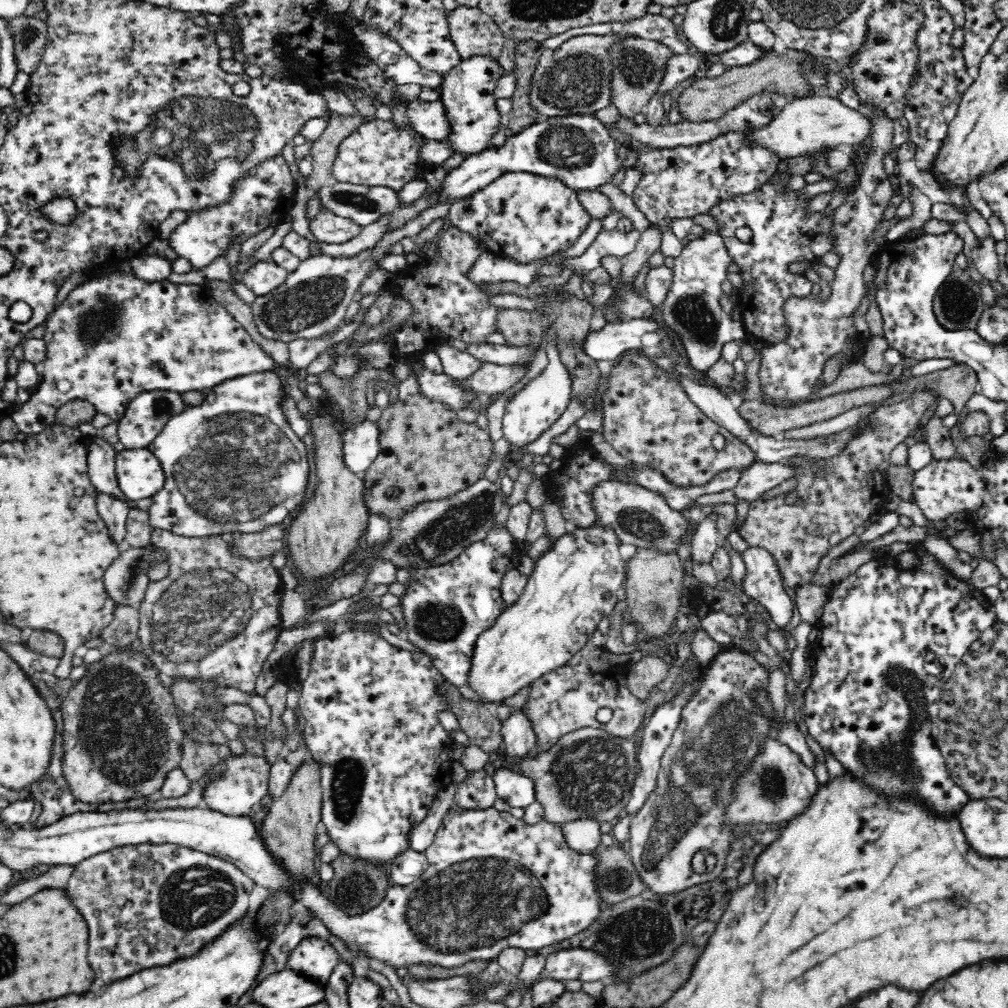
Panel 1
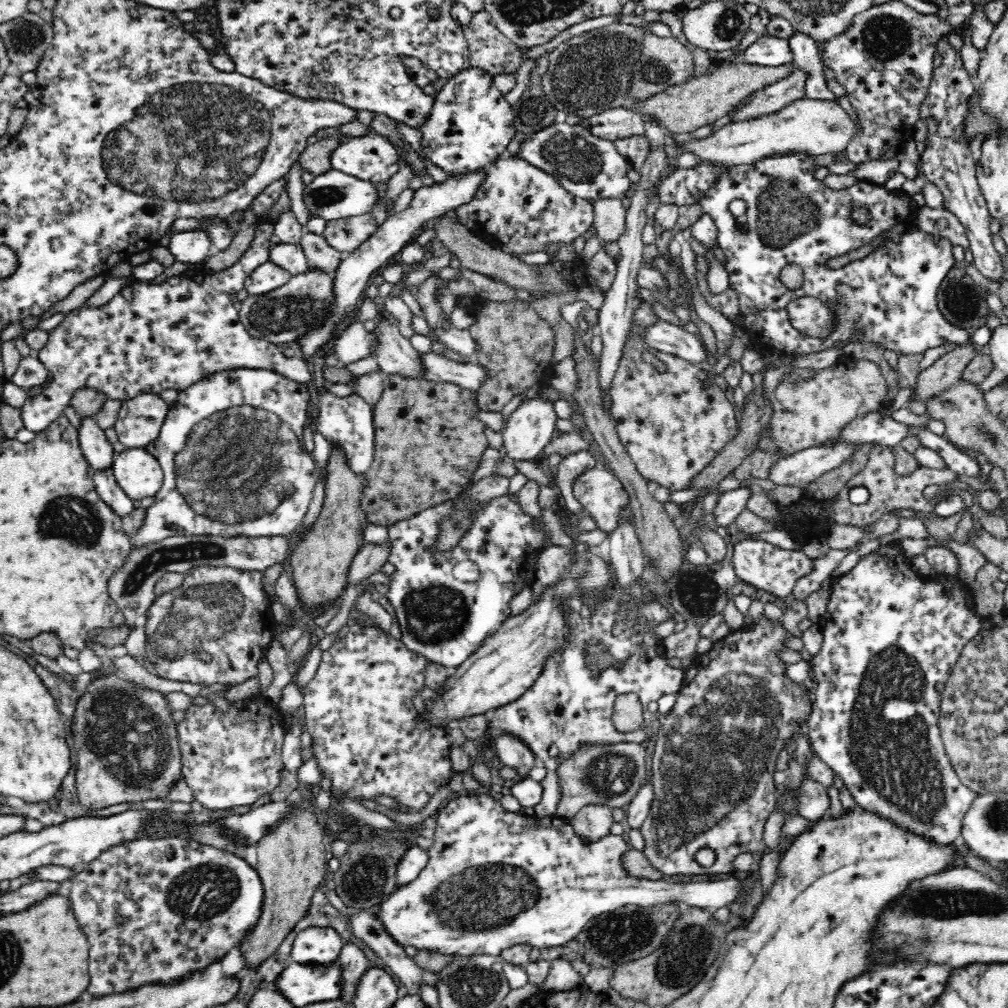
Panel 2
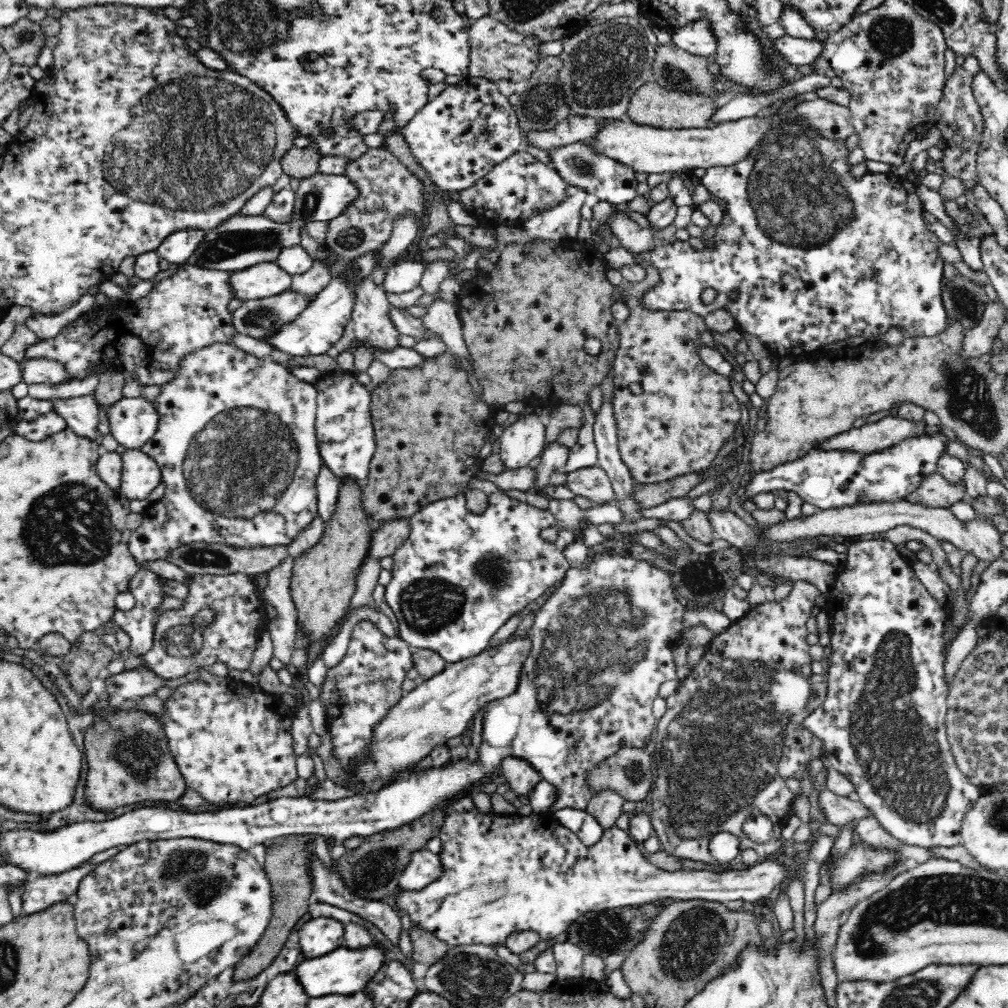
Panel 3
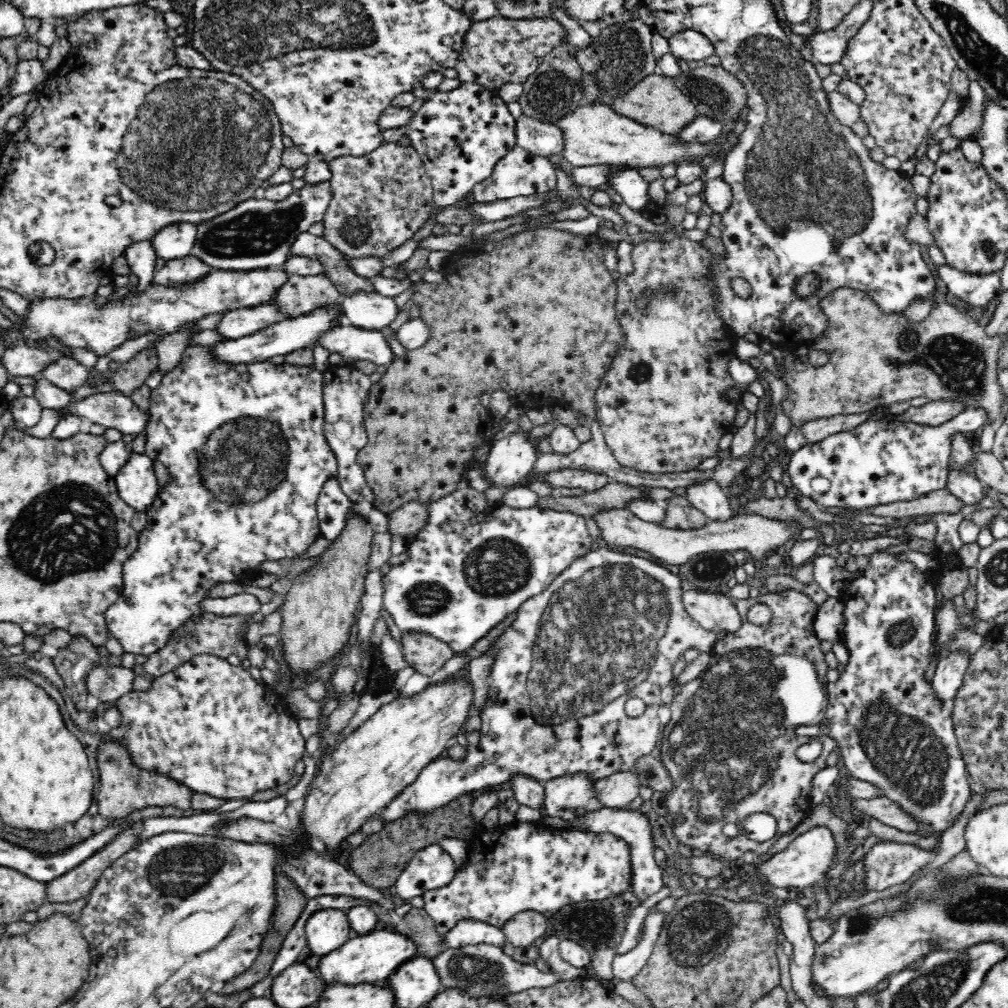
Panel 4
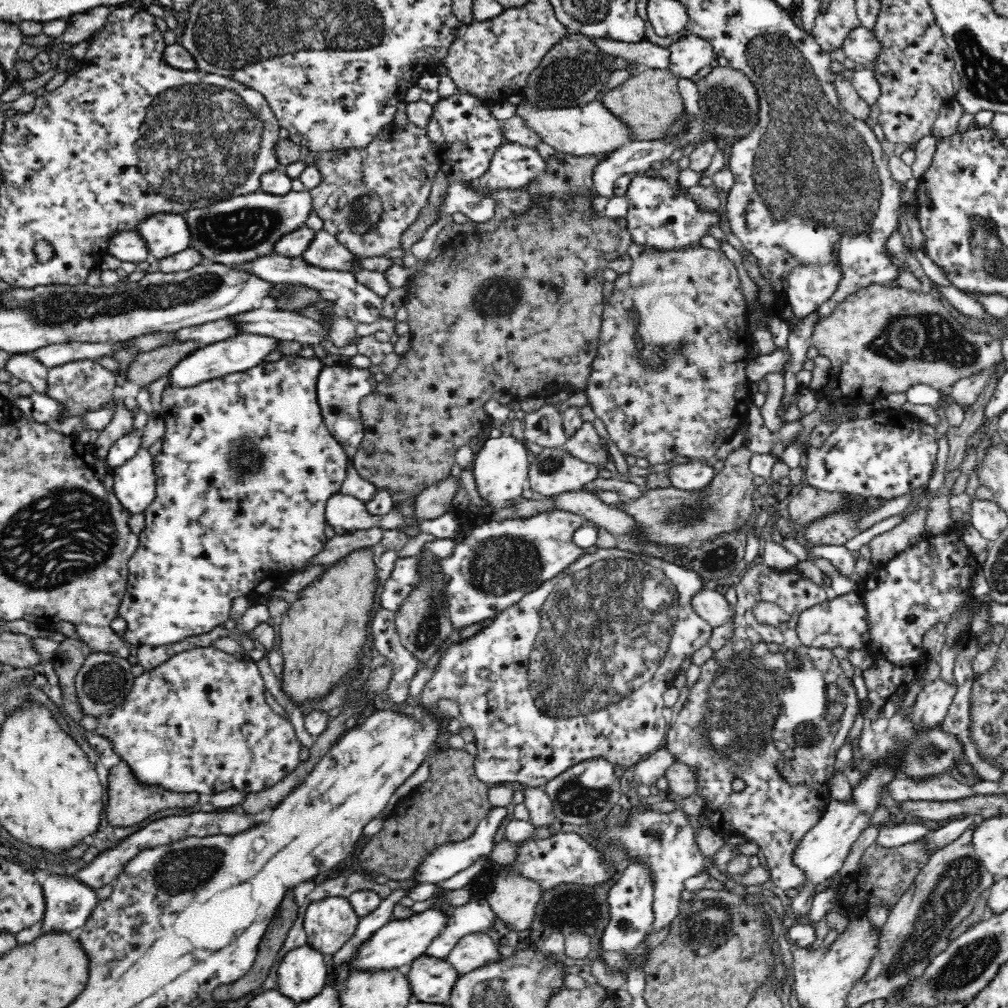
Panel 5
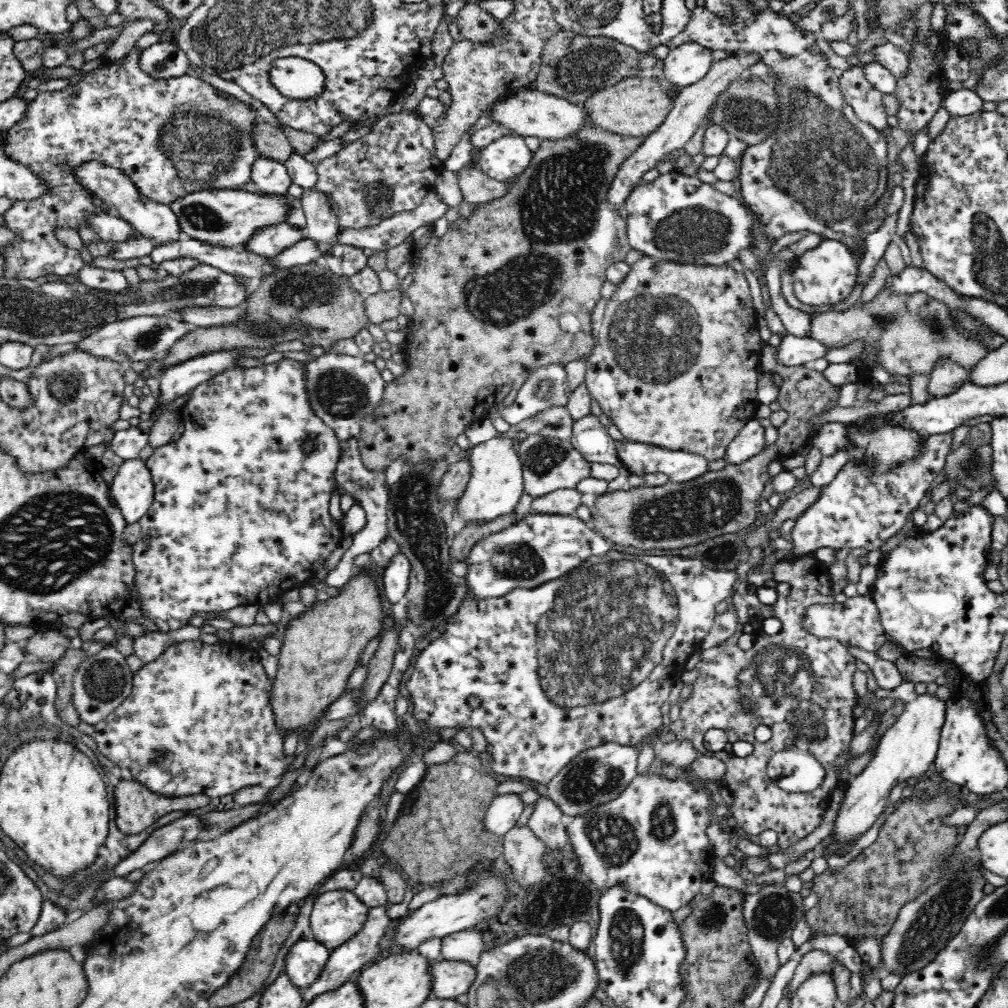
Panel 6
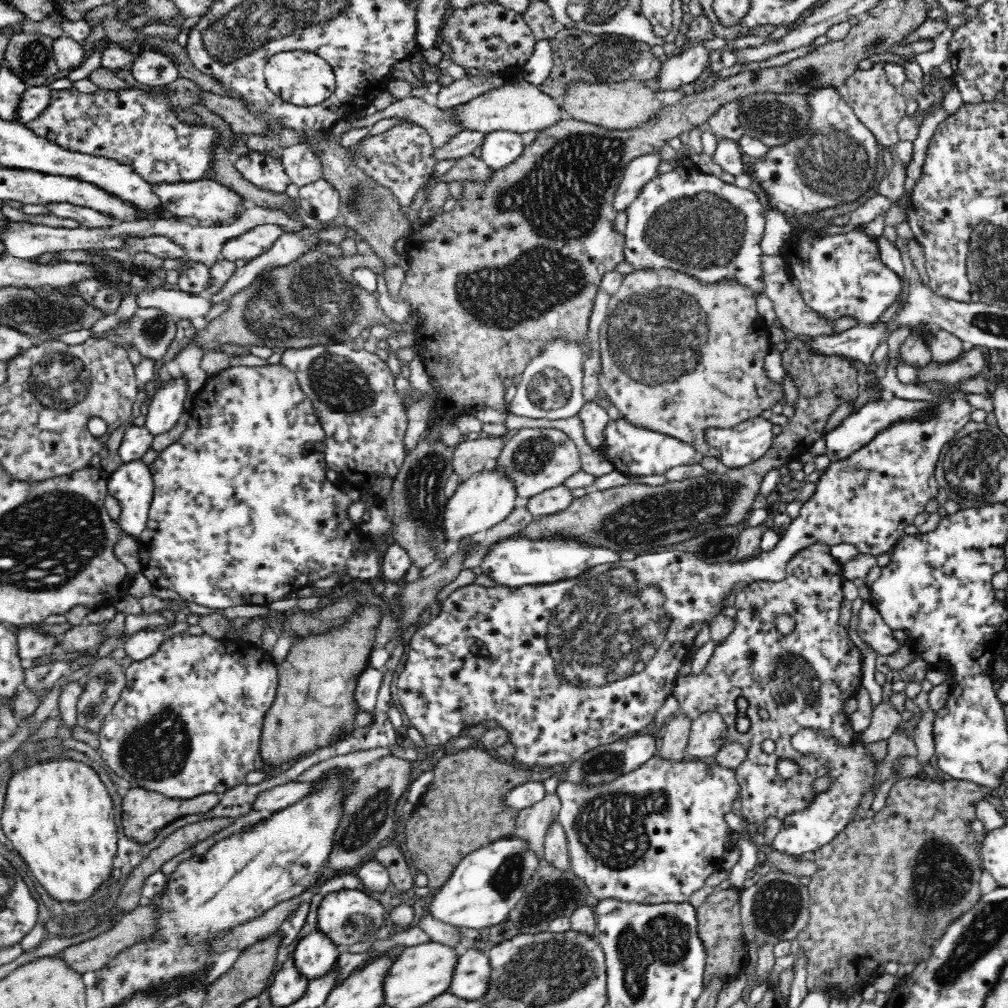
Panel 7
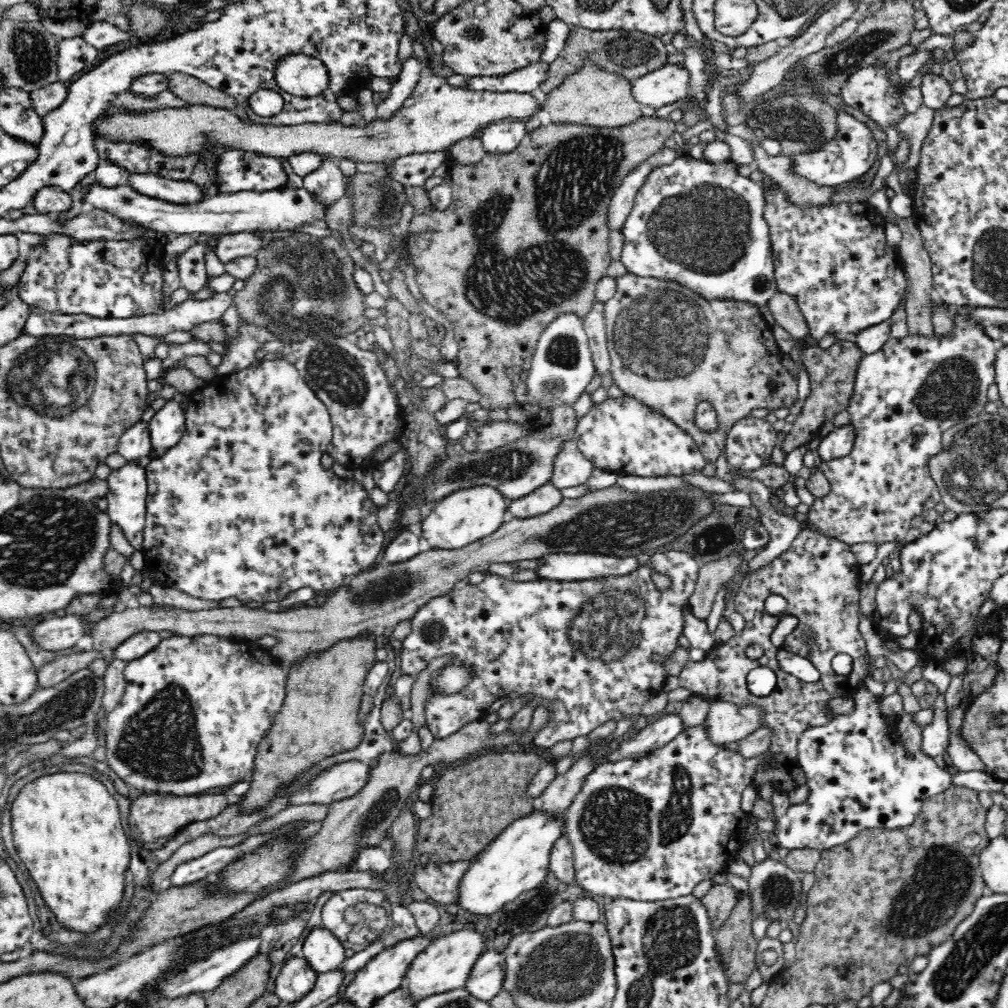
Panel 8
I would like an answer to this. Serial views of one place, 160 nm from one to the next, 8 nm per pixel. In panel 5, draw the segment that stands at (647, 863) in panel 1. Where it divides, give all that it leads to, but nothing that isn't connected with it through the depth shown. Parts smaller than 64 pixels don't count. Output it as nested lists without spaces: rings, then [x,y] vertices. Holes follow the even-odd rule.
[[[756,564],[752,568],[747,567],[743,568],[739,575],[732,581],[730,581],[732,588],[736,590],[737,595],[737,606],[734,612],[735,615],[735,628],[734,635],[730,638],[730,641],[724,645],[722,648],[715,650],[713,655],[704,662],[701,666],[701,675],[698,680],[693,684],[690,690],[690,695],[688,700],[682,707],[682,710],[675,716],[675,719],[672,718],[669,729],[666,734],[666,744],[665,746],[670,749],[670,752],[674,753],[677,761],[682,761],[690,765],[694,765],[694,769],[698,771],[698,791],[697,793],[704,798],[704,809],[703,814],[710,824],[712,830],[715,830],[721,837],[724,837],[724,834],[737,834],[746,837],[748,841],[754,841],[761,848],[761,852],[764,853],[764,858],[767,860],[768,868],[770,869],[771,880],[783,890],[789,893],[795,893],[799,890],[804,882],[806,882],[806,871],[802,867],[794,863],[794,852],[796,848],[800,846],[802,840],[806,837],[806,832],[812,830],[824,816],[824,812],[830,804],[830,787],[828,782],[834,774],[834,762],[836,762],[836,752],[844,746],[846,738],[848,738],[848,732],[854,724],[856,715],[860,713],[861,702],[858,700],[856,693],[856,688],[851,683],[851,678],[848,678],[844,674],[844,668],[842,668],[842,662],[834,656],[832,649],[824,647],[813,647],[808,646],[802,643],[797,636],[797,616],[804,610],[812,608],[816,604],[828,601],[828,594],[826,590],[818,586],[812,581],[812,578],[807,578],[802,572],[798,571],[796,568],[795,571],[784,571],[776,570],[767,566],[766,564]],[[772,602],[776,604],[783,611],[784,614],[787,614],[788,619],[786,622],[780,622],[778,626],[774,624],[763,624],[759,622],[759,619],[754,613],[755,607],[761,603]],[[836,684],[840,690],[842,690],[842,695],[844,695],[844,712],[837,722],[832,722],[828,725],[828,722],[824,721],[824,713],[827,710],[828,695],[827,695],[827,685]],[[788,757],[798,757],[804,760],[807,760],[812,765],[812,773],[814,773],[814,782],[812,784],[802,784],[802,786],[791,786],[788,784],[781,774],[776,770],[776,763],[779,760],[788,758]],[[736,778],[742,778],[744,780],[745,789],[738,793],[735,792],[732,788],[732,782]]]

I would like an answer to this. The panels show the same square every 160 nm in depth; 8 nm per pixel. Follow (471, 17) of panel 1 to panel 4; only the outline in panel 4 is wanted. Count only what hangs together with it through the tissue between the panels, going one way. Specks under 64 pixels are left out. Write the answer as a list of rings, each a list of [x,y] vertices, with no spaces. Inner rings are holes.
[[[496,15],[471,23],[464,35],[460,54],[454,68],[458,70],[460,84],[476,84],[497,93],[509,83],[523,84],[538,68],[541,60],[560,46],[566,38],[566,25],[546,15],[536,18],[508,18]]]

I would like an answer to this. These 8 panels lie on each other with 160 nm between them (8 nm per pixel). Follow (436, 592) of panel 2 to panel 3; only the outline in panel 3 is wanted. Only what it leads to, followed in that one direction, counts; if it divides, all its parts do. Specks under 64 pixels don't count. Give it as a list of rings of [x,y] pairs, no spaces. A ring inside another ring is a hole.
[[[472,477],[466,486],[482,490],[488,499],[483,513],[474,514],[466,506],[466,494],[460,491],[450,498],[431,502],[410,517],[412,532],[392,556],[392,580],[386,586],[385,602],[398,619],[398,638],[405,645],[430,648],[448,664],[466,660],[483,652],[494,634],[516,617],[528,604],[544,596],[562,581],[573,566],[564,556],[564,549],[574,540],[576,532],[558,528],[554,542],[542,538],[542,530],[556,528],[558,519],[548,508],[536,508],[508,496],[490,480]]]

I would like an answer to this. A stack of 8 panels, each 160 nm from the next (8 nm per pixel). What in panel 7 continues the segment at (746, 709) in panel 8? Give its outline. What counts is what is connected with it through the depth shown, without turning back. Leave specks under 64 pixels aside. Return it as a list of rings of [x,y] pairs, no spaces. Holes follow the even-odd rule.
[[[716,710],[706,711],[692,722],[686,754],[696,758],[713,758],[728,743],[726,719]]]

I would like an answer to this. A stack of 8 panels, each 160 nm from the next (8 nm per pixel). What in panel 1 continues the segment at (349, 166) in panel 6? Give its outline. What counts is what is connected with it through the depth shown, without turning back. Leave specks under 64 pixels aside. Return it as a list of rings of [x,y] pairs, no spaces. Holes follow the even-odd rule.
[[[322,206],[315,220],[309,221],[309,228],[315,238],[326,244],[342,244],[361,233],[360,225],[348,218],[334,215]]]

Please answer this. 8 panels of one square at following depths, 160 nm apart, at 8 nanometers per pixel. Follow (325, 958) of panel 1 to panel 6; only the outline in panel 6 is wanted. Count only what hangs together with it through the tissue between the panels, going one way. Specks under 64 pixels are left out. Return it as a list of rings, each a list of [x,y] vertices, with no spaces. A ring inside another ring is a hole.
[[[332,889],[320,893],[310,916],[312,936],[329,949],[356,936],[368,921],[370,907],[354,891]]]

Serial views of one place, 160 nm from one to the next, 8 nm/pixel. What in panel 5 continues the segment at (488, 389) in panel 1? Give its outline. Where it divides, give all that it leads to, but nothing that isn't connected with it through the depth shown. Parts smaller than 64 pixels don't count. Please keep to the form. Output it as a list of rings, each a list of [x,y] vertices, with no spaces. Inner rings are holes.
[[[262,307],[229,316],[237,335],[260,334],[278,341],[296,340],[305,345],[322,344],[328,338],[318,321],[302,313]]]

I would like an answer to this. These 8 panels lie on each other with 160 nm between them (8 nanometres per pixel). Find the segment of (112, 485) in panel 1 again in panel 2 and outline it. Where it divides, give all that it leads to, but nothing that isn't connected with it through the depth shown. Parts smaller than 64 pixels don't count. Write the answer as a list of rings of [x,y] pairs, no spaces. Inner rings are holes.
[[[84,417],[78,429],[79,445],[93,471],[112,468],[114,448],[92,417]]]

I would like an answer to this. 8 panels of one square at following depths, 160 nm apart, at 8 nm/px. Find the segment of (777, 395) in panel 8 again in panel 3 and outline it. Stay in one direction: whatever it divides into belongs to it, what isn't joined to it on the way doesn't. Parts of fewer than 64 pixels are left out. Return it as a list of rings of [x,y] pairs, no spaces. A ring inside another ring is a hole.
[[[626,214],[615,215],[606,225],[610,227],[610,232],[619,239],[621,246],[633,257],[643,257],[644,254],[652,253],[657,245],[654,230],[641,228]],[[644,262],[643,269],[645,270],[645,277],[636,282],[625,281],[622,285],[616,286],[620,292],[620,302],[626,304],[626,308],[630,310],[628,318],[620,322],[620,348],[617,353],[617,361],[613,364],[613,375],[611,376],[612,390],[611,390],[611,404],[613,410],[613,417],[616,423],[619,453],[623,463],[628,467],[630,474],[638,483],[655,483],[662,482],[680,475],[690,474],[692,472],[699,472],[708,470],[712,465],[712,461],[716,458],[722,449],[727,447],[728,438],[734,434],[738,423],[743,422],[742,410],[740,403],[732,392],[732,382],[727,376],[718,374],[714,369],[708,367],[700,355],[700,346],[705,346],[702,342],[702,334],[708,332],[707,318],[701,314],[696,314],[692,311],[648,311],[639,304],[641,294],[653,287],[660,280],[660,273],[656,265]],[[644,370],[644,371],[642,371]],[[632,386],[640,386],[640,392],[634,394]]]

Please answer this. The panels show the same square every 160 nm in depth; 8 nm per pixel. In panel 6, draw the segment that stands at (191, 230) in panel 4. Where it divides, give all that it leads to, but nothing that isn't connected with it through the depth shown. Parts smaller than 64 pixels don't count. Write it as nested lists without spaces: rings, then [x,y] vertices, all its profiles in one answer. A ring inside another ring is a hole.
[[[96,160],[76,163],[74,166],[68,165],[67,168],[69,174],[77,180],[80,186],[83,186],[88,193],[101,199],[112,208],[116,208],[116,212],[120,214],[120,217],[126,220],[134,230],[140,231],[142,235],[154,240],[154,246],[184,236],[180,230],[180,225],[178,225],[178,218],[169,205],[144,195],[122,168],[110,166],[108,163]]]

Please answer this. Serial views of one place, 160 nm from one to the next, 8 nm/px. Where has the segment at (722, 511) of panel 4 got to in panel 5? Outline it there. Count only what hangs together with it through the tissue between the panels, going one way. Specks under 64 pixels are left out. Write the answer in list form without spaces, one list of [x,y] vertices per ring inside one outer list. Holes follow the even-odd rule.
[[[688,460],[672,464],[670,468],[663,468],[666,476],[670,478],[672,486],[682,490],[698,490],[706,486],[715,474],[714,467],[708,466],[702,460]]]

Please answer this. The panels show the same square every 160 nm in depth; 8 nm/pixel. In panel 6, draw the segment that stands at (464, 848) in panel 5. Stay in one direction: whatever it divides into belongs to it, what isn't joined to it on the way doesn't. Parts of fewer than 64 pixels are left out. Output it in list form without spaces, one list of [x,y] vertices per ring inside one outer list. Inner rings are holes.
[[[497,794],[483,822],[487,823],[488,829],[502,837],[520,820],[524,807],[520,794]]]

